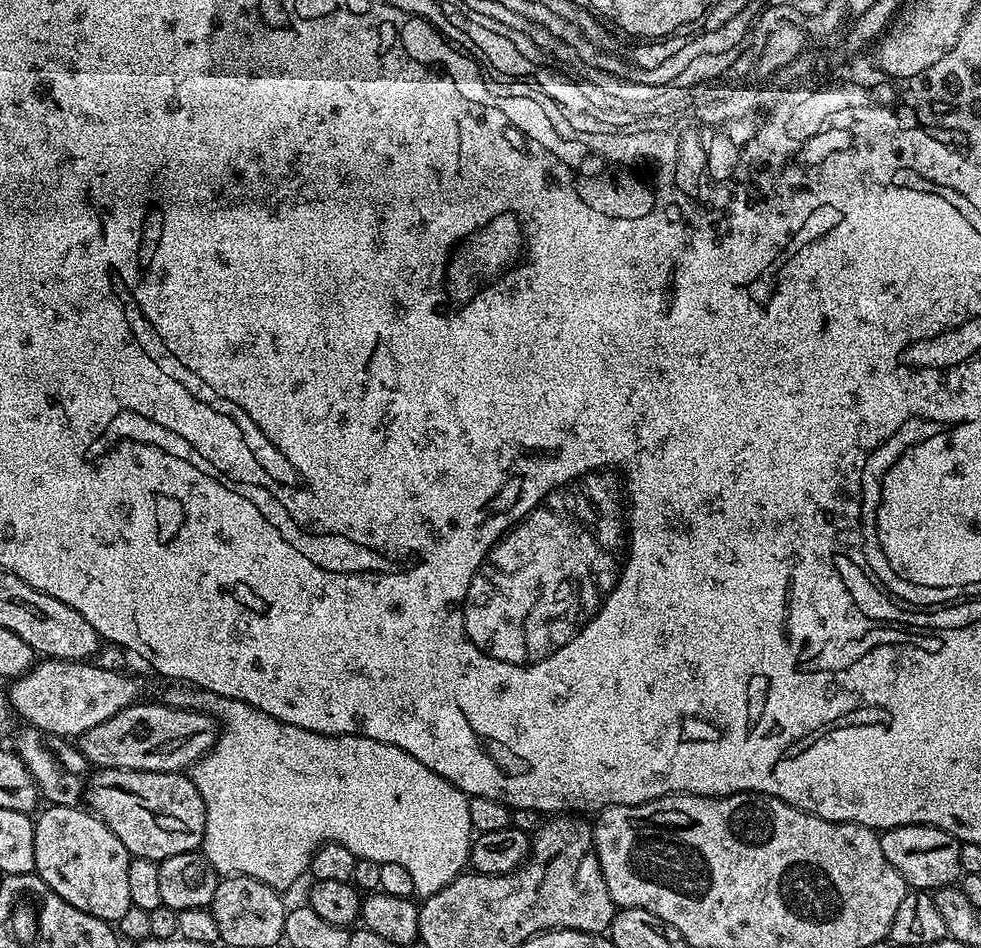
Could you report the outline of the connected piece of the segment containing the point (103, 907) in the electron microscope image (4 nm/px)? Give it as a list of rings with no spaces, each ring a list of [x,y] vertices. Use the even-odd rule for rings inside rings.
[[[53,804],[45,809],[34,820],[35,875],[42,877],[46,886],[70,902],[70,906],[99,920],[120,921],[122,914],[133,907],[129,889],[130,857],[126,846],[118,842],[118,834],[83,807]]]

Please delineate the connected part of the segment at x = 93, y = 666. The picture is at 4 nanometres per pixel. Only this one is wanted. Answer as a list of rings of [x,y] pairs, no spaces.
[[[41,659],[32,665],[30,671],[11,681],[12,688],[7,689],[8,701],[17,717],[24,719],[25,725],[40,728],[55,736],[79,738],[86,730],[106,722],[106,718],[114,718],[118,710],[126,710],[126,706],[137,703],[141,699],[140,684],[132,676],[123,676],[123,671],[115,668],[101,668],[96,662],[79,660]]]

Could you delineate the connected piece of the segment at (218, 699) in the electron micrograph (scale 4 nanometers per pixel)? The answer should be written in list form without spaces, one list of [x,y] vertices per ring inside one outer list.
[[[172,686],[165,696],[163,703],[171,708],[195,708],[197,712],[207,712],[209,716],[215,716],[222,725],[216,737],[216,747],[204,756],[197,764],[192,765],[190,775],[194,786],[198,786],[198,794],[202,794],[204,810],[208,814],[208,825],[204,831],[202,851],[205,858],[212,863],[214,870],[221,876],[249,876],[258,878],[258,882],[266,882],[271,888],[285,890],[300,875],[308,872],[308,864],[312,856],[322,844],[344,844],[346,850],[350,850],[361,860],[373,860],[380,865],[386,862],[398,862],[398,866],[406,866],[410,873],[410,879],[414,882],[414,893],[417,897],[427,898],[438,894],[450,882],[454,882],[469,867],[468,855],[472,849],[474,829],[470,822],[469,797],[460,789],[455,788],[446,778],[434,774],[418,758],[406,754],[406,750],[398,750],[398,746],[390,746],[386,742],[378,742],[374,738],[365,736],[327,736],[318,734],[314,730],[302,730],[302,726],[284,724],[274,719],[270,714],[250,706],[246,702],[231,700],[225,696],[216,696],[213,692],[201,692],[191,686]]]

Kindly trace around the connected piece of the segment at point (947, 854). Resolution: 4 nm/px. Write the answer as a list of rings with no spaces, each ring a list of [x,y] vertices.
[[[911,824],[910,826],[898,826],[879,833],[882,854],[886,854],[886,862],[902,874],[902,878],[912,890],[935,890],[955,885],[962,875],[960,867],[961,841],[949,834],[946,830],[935,828],[929,824]]]

